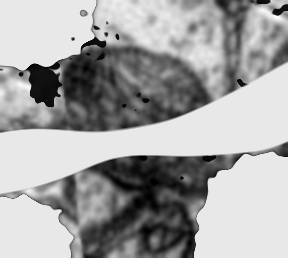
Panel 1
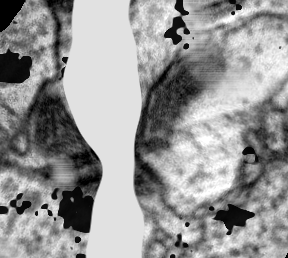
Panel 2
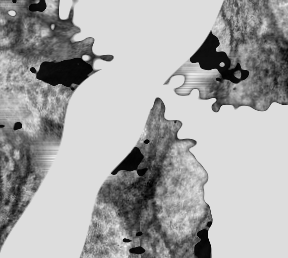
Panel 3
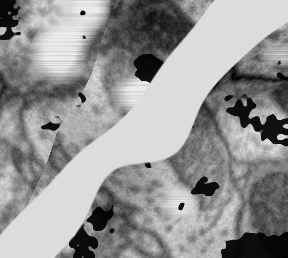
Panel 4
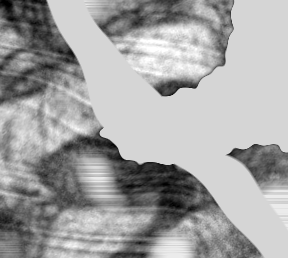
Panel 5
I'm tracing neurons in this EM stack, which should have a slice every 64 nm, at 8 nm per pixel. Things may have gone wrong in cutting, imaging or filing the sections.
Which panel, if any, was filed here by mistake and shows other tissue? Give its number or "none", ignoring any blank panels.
3

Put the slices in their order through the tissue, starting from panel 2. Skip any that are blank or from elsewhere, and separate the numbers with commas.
2, 4, 5, 1

